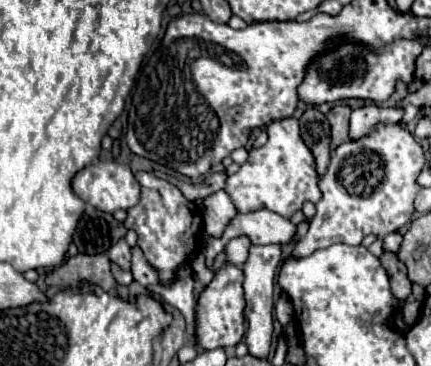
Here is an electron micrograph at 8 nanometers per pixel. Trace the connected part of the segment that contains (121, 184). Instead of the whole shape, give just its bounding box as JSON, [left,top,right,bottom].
[72,159,140,213]

